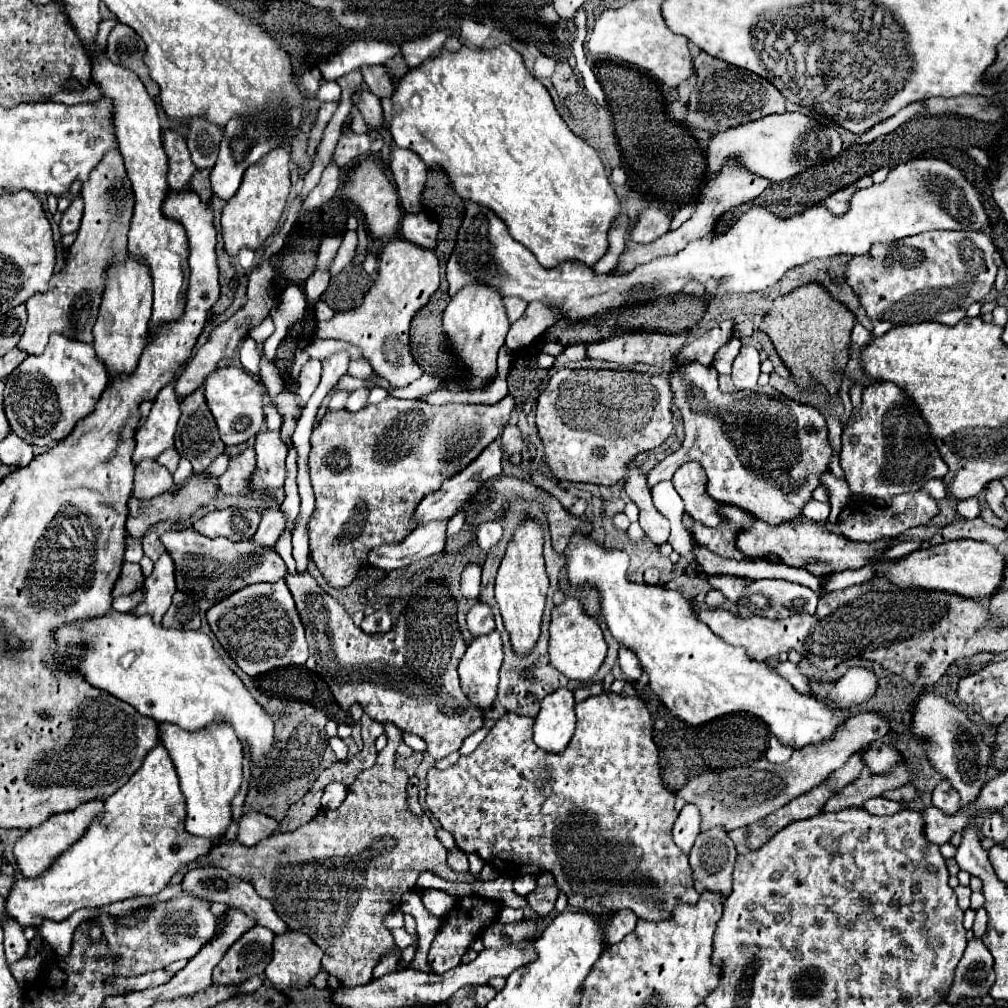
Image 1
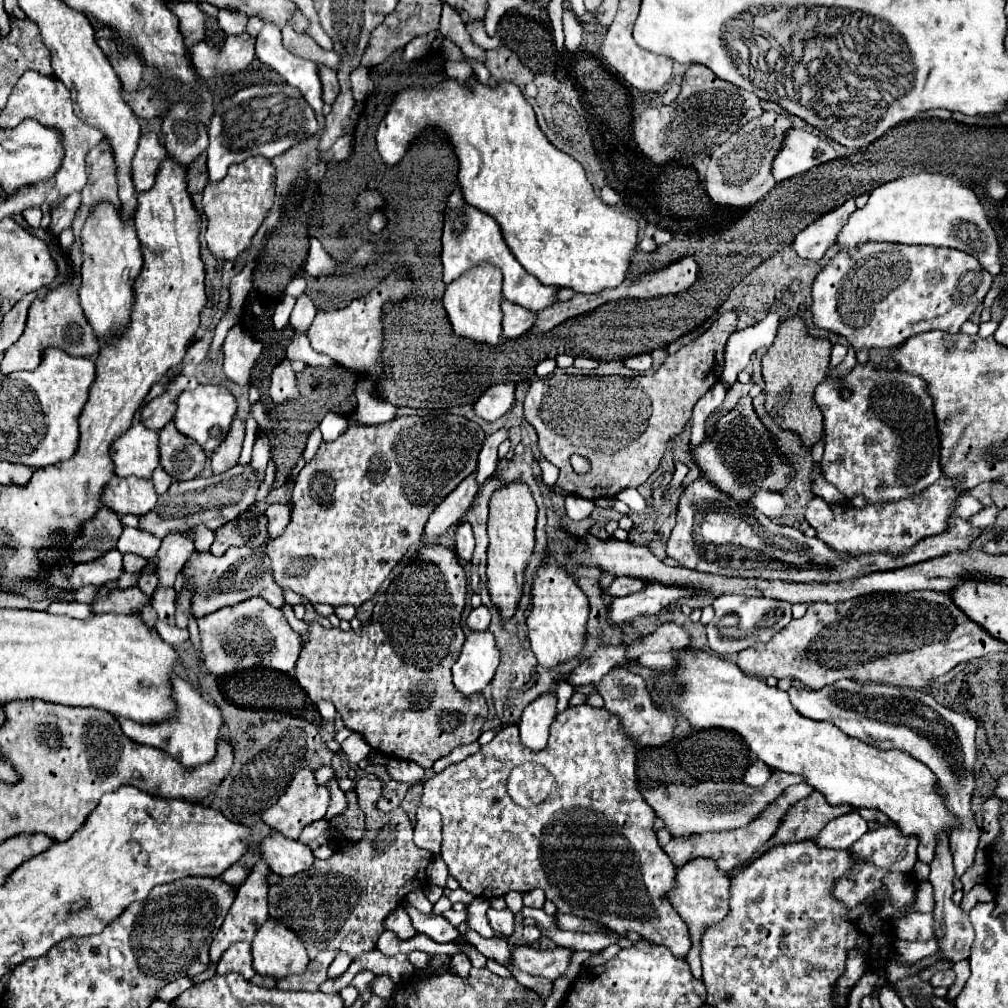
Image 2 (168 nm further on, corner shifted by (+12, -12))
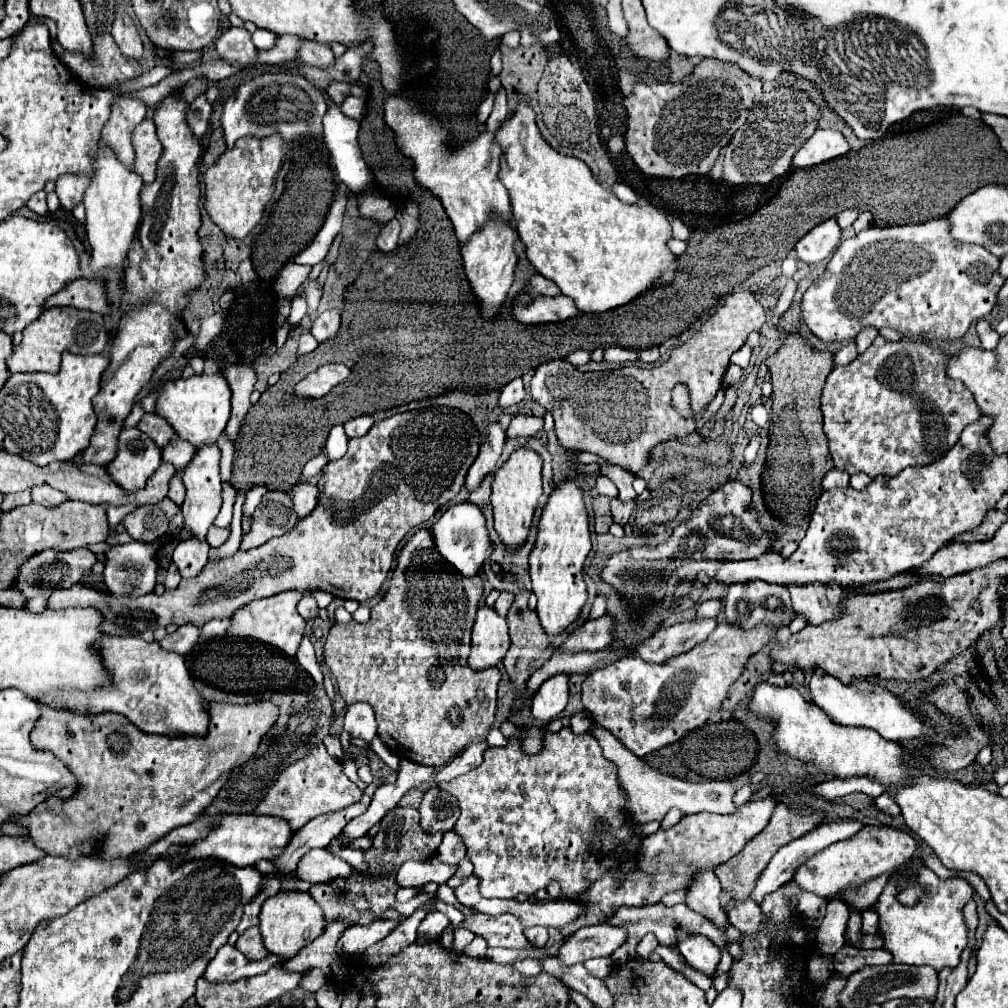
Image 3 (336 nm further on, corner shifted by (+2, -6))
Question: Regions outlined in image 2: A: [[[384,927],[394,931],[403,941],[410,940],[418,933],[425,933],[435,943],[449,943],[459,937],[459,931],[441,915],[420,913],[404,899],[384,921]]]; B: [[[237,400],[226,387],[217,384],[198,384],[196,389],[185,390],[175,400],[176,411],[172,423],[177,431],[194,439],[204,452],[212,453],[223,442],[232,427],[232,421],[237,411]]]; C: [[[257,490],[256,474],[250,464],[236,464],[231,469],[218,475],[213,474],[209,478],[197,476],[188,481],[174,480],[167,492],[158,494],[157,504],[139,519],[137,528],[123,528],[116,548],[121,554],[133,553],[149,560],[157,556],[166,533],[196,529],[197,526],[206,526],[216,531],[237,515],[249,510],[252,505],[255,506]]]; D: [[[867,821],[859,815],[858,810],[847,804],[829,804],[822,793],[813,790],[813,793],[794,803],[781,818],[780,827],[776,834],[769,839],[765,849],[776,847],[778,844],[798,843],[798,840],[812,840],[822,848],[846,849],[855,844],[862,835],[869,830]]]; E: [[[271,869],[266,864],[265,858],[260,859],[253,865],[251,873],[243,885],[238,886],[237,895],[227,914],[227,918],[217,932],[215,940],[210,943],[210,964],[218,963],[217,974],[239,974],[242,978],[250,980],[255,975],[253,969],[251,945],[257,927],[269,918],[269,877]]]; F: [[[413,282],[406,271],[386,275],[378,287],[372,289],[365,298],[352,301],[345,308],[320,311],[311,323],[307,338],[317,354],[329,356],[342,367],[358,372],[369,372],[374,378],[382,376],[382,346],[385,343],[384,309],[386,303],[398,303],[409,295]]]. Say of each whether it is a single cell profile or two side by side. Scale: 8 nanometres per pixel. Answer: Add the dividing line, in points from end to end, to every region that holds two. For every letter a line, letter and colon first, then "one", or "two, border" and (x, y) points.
A: two, border (400, 905), (410, 918), (411, 924), (417, 933)
B: one
C: two, border (135, 528), (150, 532), (161, 539)
D: two, border (853, 810), (836, 816), (810, 838)
E: two, border (249, 943), (243, 940), (233, 942), (222, 953), (218, 962)
F: one

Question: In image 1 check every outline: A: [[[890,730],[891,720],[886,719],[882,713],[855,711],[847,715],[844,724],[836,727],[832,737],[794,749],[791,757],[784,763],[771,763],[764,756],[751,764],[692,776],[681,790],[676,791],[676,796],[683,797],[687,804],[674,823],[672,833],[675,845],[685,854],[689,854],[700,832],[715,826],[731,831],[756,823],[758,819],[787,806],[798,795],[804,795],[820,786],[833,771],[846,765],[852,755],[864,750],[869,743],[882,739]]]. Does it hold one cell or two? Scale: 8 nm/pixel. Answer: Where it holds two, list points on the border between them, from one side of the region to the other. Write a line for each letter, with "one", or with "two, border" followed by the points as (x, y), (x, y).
A: two, border (687, 803), (693, 803), (699, 811), (700, 831)

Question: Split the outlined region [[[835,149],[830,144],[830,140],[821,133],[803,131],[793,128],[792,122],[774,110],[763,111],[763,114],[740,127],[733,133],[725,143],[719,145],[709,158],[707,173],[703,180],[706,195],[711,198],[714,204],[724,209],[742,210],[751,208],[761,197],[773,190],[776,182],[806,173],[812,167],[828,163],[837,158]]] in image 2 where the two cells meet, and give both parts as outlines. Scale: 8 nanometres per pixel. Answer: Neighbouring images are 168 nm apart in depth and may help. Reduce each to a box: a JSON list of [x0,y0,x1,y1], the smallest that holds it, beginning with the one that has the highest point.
[[703,110,792,210],[773,128,837,182]]

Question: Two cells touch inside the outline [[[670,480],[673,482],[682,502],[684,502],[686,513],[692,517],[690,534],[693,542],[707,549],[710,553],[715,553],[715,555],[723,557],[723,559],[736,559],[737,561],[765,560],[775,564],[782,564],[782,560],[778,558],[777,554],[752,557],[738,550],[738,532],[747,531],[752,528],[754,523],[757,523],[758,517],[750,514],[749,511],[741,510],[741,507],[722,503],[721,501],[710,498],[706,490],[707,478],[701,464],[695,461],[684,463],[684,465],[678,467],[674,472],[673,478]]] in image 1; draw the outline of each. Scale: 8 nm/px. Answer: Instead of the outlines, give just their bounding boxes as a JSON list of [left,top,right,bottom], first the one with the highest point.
[[670,461,720,527],[691,500,782,564]]

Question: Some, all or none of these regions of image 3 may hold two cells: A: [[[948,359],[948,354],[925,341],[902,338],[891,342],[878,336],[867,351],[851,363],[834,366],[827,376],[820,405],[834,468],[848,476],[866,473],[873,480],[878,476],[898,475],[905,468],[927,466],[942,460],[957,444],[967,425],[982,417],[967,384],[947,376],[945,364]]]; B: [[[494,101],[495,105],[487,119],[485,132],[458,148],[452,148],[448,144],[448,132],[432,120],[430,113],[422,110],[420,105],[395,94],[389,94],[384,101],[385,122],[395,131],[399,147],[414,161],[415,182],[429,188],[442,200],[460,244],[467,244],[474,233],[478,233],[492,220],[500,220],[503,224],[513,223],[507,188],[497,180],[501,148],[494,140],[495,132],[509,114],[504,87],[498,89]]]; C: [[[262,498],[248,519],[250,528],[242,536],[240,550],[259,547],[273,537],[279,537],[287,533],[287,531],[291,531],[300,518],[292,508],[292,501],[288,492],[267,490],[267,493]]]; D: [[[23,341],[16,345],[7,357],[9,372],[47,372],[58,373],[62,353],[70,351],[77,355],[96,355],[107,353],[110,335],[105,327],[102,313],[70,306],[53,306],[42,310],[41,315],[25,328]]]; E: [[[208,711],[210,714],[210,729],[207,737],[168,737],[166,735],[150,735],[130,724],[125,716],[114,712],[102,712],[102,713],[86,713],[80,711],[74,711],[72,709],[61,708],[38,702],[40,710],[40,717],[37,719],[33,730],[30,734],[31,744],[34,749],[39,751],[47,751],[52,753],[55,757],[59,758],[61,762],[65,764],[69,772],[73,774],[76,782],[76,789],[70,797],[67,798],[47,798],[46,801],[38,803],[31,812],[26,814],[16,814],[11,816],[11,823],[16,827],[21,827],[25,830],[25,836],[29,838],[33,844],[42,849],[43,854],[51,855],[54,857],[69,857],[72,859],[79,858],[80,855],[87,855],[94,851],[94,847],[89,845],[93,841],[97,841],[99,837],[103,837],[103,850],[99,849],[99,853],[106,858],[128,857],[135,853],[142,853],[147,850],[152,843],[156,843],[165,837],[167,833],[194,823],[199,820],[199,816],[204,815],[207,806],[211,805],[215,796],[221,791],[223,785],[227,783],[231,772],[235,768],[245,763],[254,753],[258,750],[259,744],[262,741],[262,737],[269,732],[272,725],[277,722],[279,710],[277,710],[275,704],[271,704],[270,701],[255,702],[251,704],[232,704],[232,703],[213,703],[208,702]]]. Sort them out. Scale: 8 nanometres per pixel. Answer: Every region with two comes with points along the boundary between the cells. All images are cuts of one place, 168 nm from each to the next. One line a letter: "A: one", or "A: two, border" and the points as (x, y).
A: one
B: one
C: one
D: one
E: one

